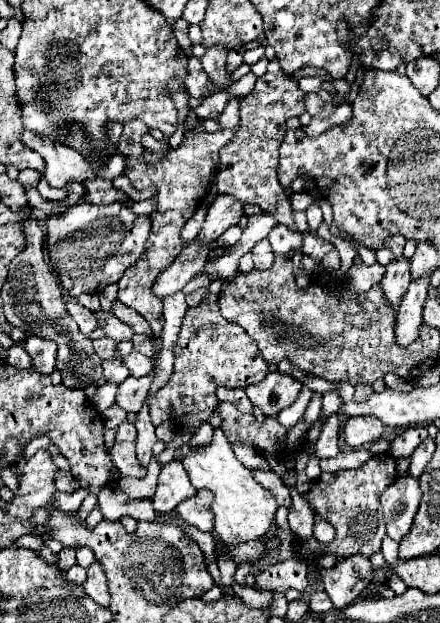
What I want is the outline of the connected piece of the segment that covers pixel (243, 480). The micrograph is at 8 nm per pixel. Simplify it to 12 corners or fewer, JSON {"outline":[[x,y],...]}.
{"outline":[[221,428],[177,458],[211,490],[223,542],[263,538],[277,512]]}

